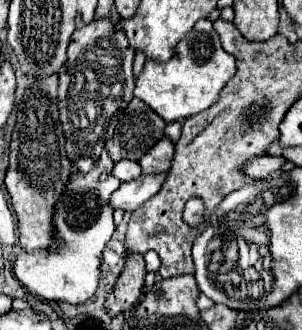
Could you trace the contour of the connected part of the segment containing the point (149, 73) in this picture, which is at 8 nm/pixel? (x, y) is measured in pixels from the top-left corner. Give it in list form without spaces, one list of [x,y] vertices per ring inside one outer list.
[[[199,19],[197,25],[177,43],[175,53],[169,61],[153,61],[147,59],[143,65],[143,71],[137,75],[137,85],[135,85],[135,95],[145,101],[155,113],[159,113],[159,117],[163,117],[167,123],[169,121],[183,121],[185,117],[191,117],[199,111],[205,111],[209,105],[213,105],[213,101],[217,101],[219,91],[223,89],[223,85],[233,77],[235,73],[235,61],[233,55],[225,53],[225,49],[221,47],[221,41],[217,37],[217,33],[213,33],[213,25],[209,19]]]

